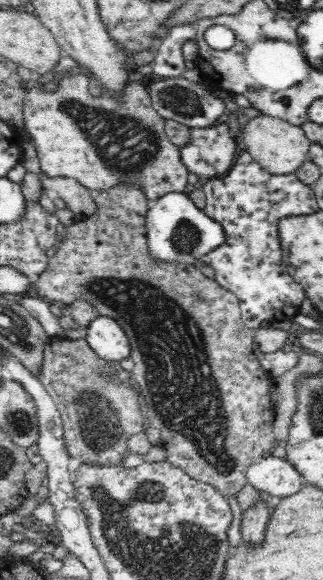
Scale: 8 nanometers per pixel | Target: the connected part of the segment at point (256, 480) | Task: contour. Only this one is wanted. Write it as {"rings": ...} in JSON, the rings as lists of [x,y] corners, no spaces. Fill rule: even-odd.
{"rings":[[[271,454],[268,458],[262,458],[262,460],[258,461],[256,464],[249,466],[247,468],[246,478],[254,489],[258,492],[266,492],[266,494],[270,494],[272,498],[274,498],[274,496],[284,498],[284,496],[296,494],[296,492],[300,490],[300,486],[302,486],[302,476],[300,476],[300,473],[296,471],[294,466],[287,460],[273,458]]]}

